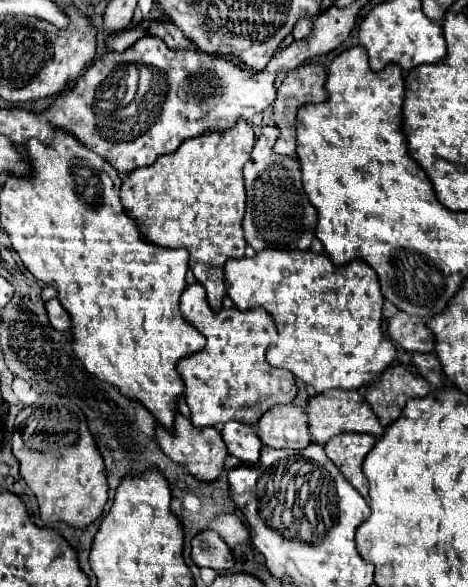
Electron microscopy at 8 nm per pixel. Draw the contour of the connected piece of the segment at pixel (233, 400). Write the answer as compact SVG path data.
M196 282L188 286L182 296L180 296L180 310L182 316L188 324L194 328L200 328L202 336L206 338L206 348L198 354L192 354L190 358L184 358L178 364L178 372L184 380L184 400L190 406L192 412L192 424L194 426L216 426L216 424L226 424L230 420L242 422L242 424L256 424L266 410L270 410L274 404L290 404L298 392L294 376L288 370L272 368L264 354L270 342L276 338L276 328L272 316L264 312L262 308L254 312L240 312L238 308L222 308L220 312L212 312L208 302L206 302L206 292L204 288Z

